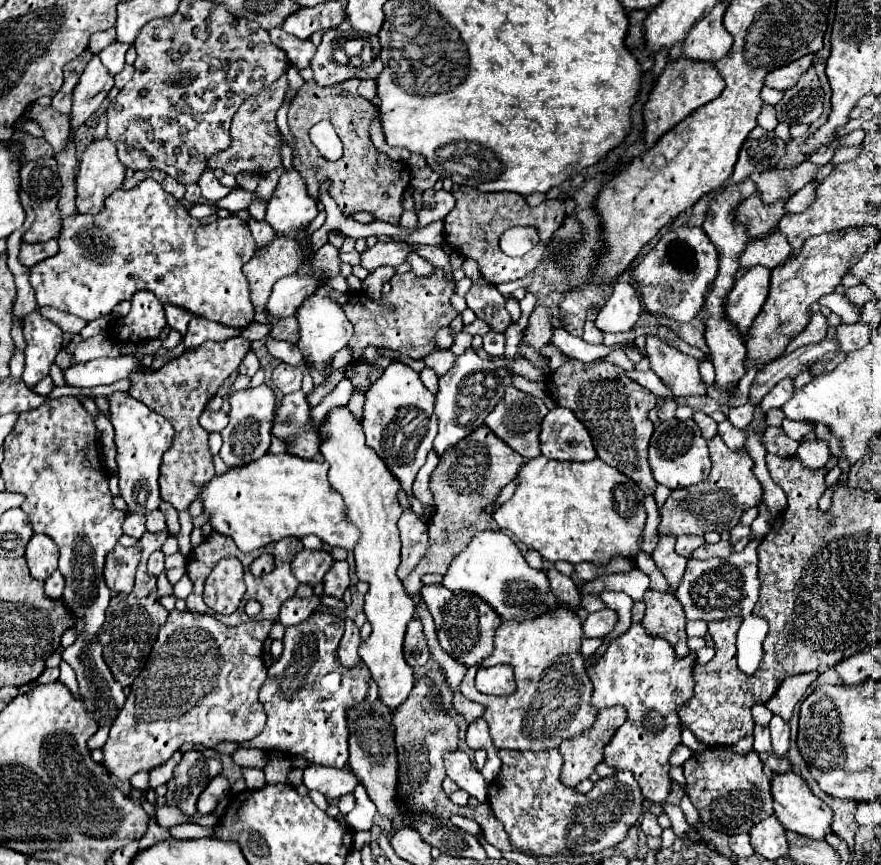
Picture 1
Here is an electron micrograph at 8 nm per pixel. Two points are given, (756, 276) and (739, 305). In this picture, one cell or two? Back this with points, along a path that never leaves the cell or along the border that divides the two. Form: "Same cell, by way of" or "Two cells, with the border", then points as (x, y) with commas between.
Same cell, by way of (740, 305)

